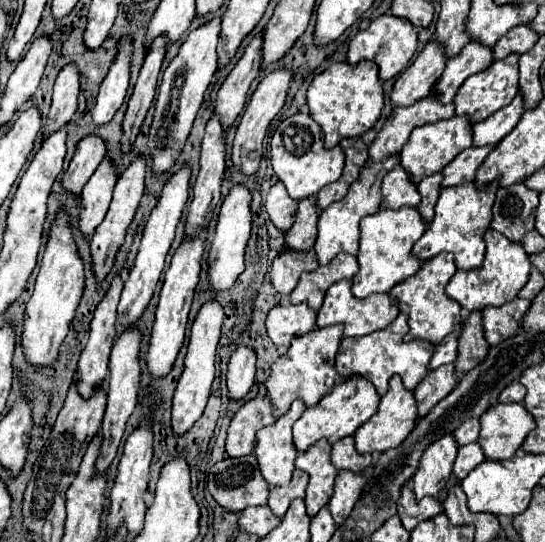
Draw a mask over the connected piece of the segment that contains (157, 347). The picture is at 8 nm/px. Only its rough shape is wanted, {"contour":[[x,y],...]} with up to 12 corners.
{"contour":[[206,231],[182,241],[164,275],[146,351],[172,371],[200,277]]}

